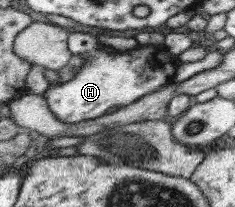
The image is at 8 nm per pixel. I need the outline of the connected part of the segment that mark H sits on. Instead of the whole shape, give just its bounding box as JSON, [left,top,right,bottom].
[46,32,179,124]

